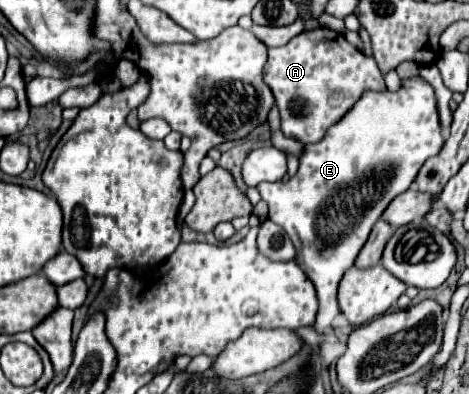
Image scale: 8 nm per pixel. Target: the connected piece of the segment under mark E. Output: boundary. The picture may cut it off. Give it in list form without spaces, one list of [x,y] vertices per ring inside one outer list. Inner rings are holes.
[[[423,78],[403,80],[399,92],[367,92],[317,144],[307,144],[299,160],[299,170],[287,182],[261,182],[257,186],[261,198],[269,204],[269,220],[279,224],[291,238],[297,254],[295,262],[309,276],[317,290],[319,312],[315,318],[315,332],[323,334],[335,316],[341,314],[337,302],[337,286],[343,274],[353,266],[363,248],[373,224],[379,220],[387,204],[405,192],[427,158],[437,154],[443,146],[441,126],[437,116],[437,102],[431,84]]]

